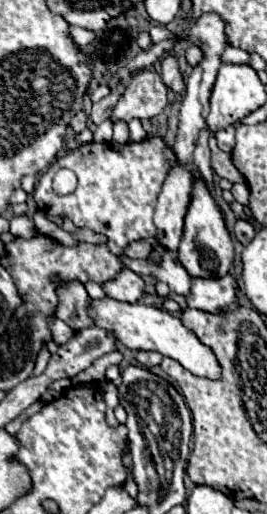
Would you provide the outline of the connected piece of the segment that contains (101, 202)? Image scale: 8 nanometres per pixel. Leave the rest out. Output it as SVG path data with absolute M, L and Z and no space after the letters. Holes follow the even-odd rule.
M151 137L141 143L85 143L65 155L61 155L39 179L33 199L39 209L45 209L49 215L63 215L71 219L77 227L89 227L107 235L109 245L117 245L121 251L129 241L159 235L155 229L153 213L157 205L157 195L169 171L169 145ZM67 167L77 175L77 189L71 195L57 195L51 189L53 175L57 169Z

